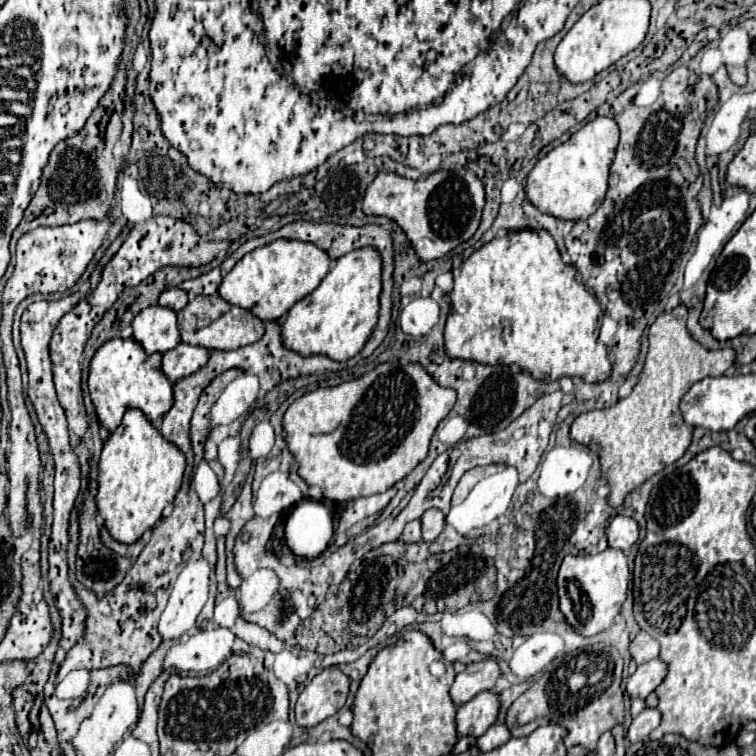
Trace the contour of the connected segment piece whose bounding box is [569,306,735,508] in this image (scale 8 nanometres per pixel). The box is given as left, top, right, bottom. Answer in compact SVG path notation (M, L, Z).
M685 306L659 314L649 328L649 352L633 392L609 408L579 414L571 424L569 438L599 454L601 474L611 488L607 502L613 508L619 508L629 492L685 454L693 430L681 418L679 400L693 382L707 376L721 376L735 362L733 350L705 350L691 338L685 322Z

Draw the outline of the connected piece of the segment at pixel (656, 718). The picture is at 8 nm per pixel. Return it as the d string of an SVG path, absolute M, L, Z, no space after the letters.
M645 708L637 718L633 718L629 730L627 730L627 740L631 744L639 742L639 740L647 740L647 736L651 734L651 730L655 730L661 722L661 714L657 708Z

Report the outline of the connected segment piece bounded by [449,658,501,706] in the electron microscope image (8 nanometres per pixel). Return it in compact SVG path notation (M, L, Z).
M493 658L475 662L475 664L467 664L465 670L455 676L455 682L449 690L453 704L461 706L461 704L469 702L473 696L477 696L479 692L491 690L495 686L499 674L501 674L499 666Z

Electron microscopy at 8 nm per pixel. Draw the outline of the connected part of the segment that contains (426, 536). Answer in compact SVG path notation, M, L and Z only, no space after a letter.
M431 508L431 510L425 510L423 516L421 516L421 532L423 532L423 540L425 542L433 542L441 530L445 526L445 514L437 508Z

